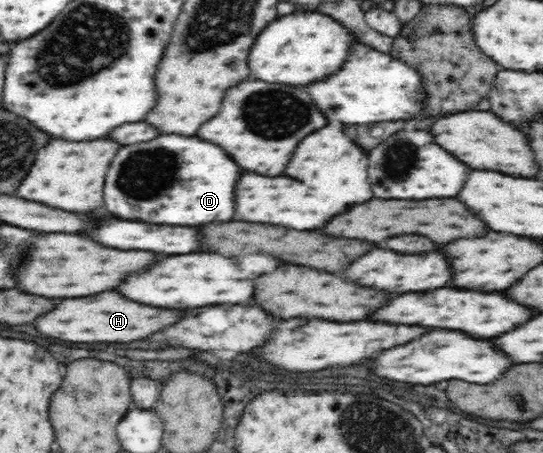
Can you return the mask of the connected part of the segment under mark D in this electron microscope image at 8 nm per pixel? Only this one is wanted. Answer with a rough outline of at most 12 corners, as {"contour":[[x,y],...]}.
{"contour":[[200,137],[124,147],[106,209],[126,221],[232,221],[242,169]]}

